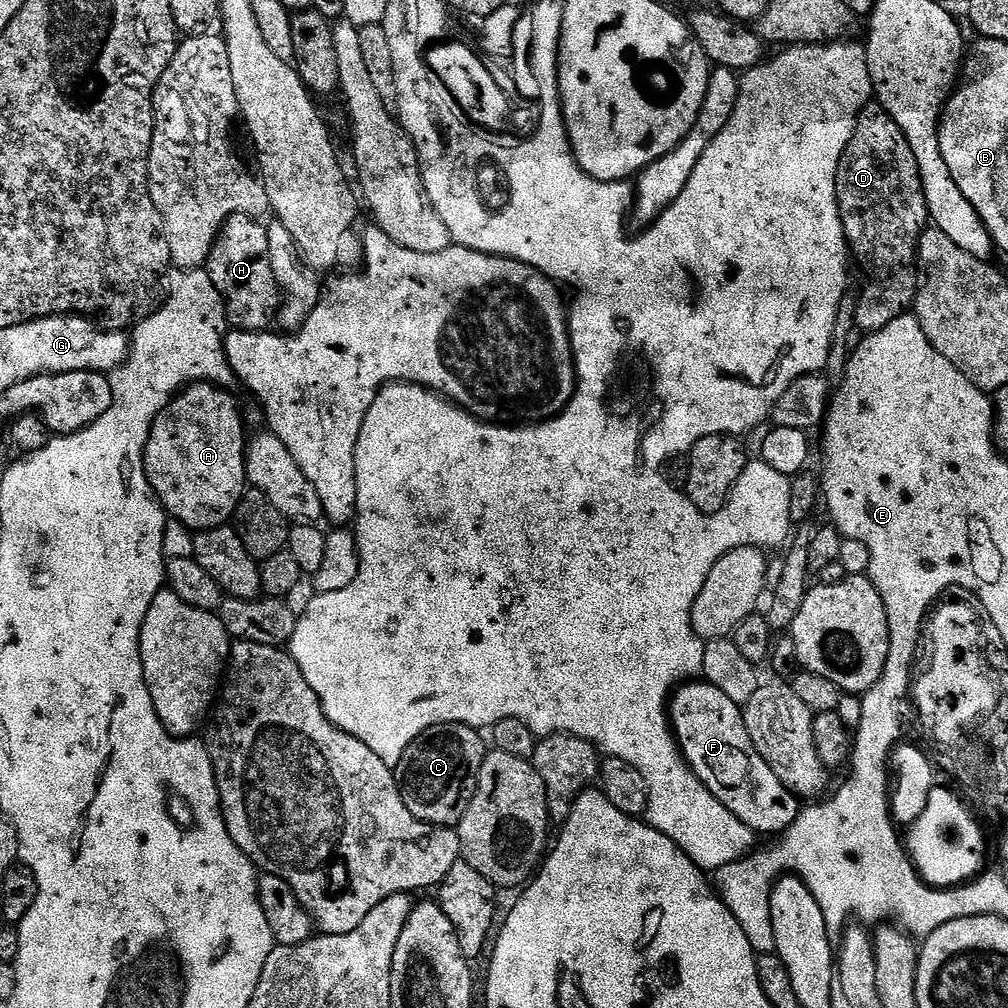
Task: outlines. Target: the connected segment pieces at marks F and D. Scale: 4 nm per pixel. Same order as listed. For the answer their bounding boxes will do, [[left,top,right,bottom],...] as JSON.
[[670,682,801,834],[836,102,930,334]]

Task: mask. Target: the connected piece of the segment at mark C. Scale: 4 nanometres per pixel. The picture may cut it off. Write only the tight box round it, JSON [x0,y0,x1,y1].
[398,724,486,828]

